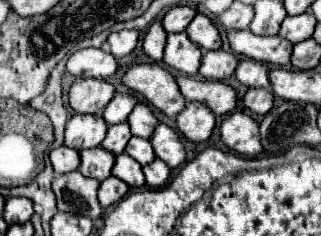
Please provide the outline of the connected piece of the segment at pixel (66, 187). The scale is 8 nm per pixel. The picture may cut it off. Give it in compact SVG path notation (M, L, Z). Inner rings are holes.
M75 170L63 176L57 176L51 188L57 196L57 208L61 212L83 214L83 216L89 216L91 220L97 220L101 216L103 208L97 200L97 188L99 188L97 180L85 178Z

